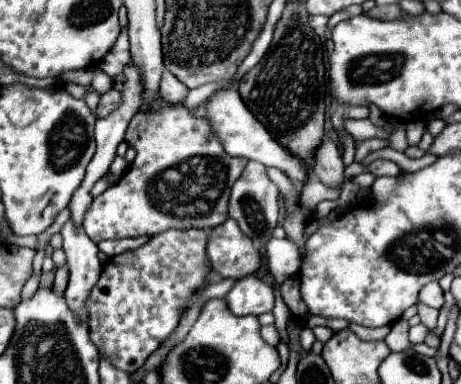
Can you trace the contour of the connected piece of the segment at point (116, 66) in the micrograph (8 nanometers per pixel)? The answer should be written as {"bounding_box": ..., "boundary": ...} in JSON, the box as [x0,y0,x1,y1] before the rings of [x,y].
{"bounding_box":[99,31,131,81],"boundary":[[[121,31],[117,43],[115,43],[113,49],[105,55],[105,59],[99,63],[99,67],[109,75],[111,81],[115,81],[115,77],[123,73],[123,69],[127,67],[129,61],[131,61],[131,55],[129,55],[129,39],[127,39],[127,31]]]}

